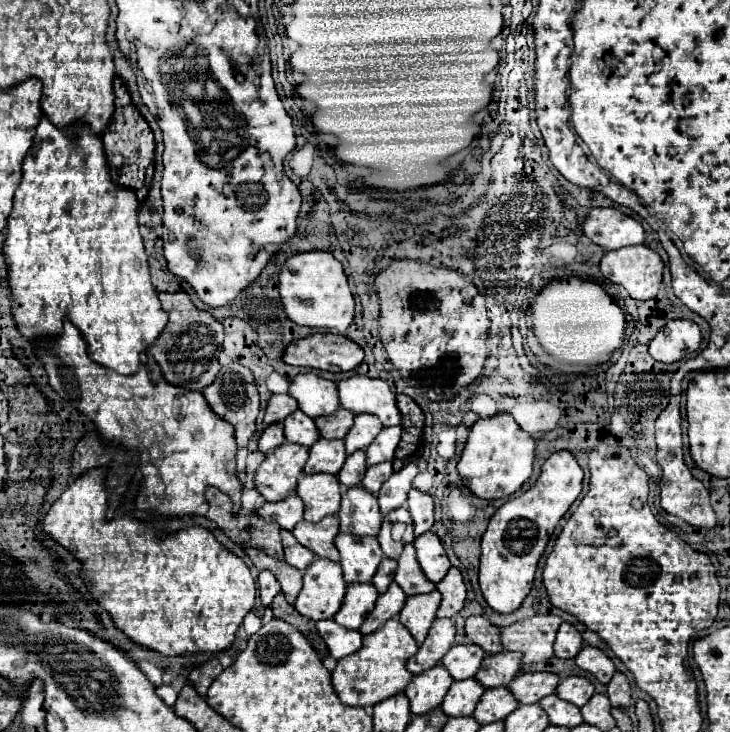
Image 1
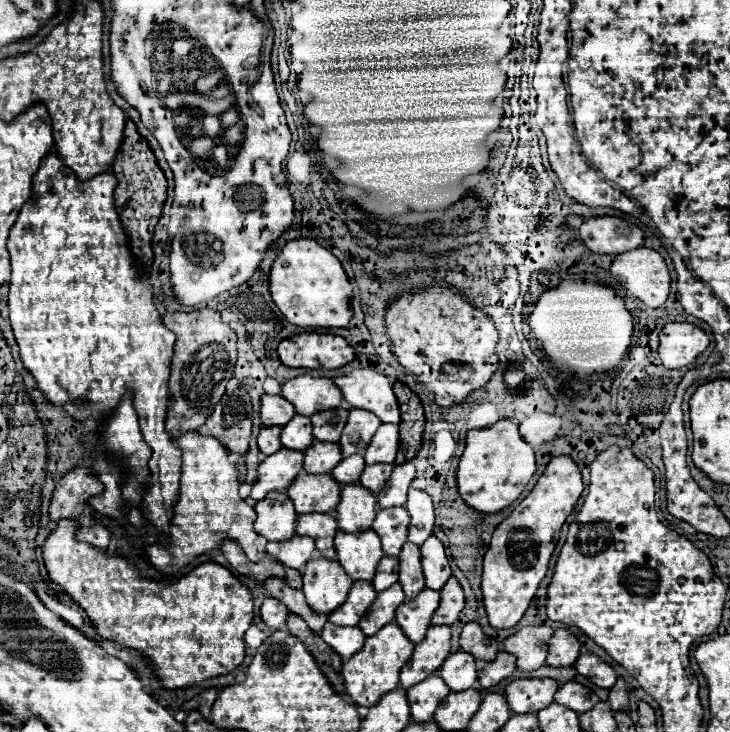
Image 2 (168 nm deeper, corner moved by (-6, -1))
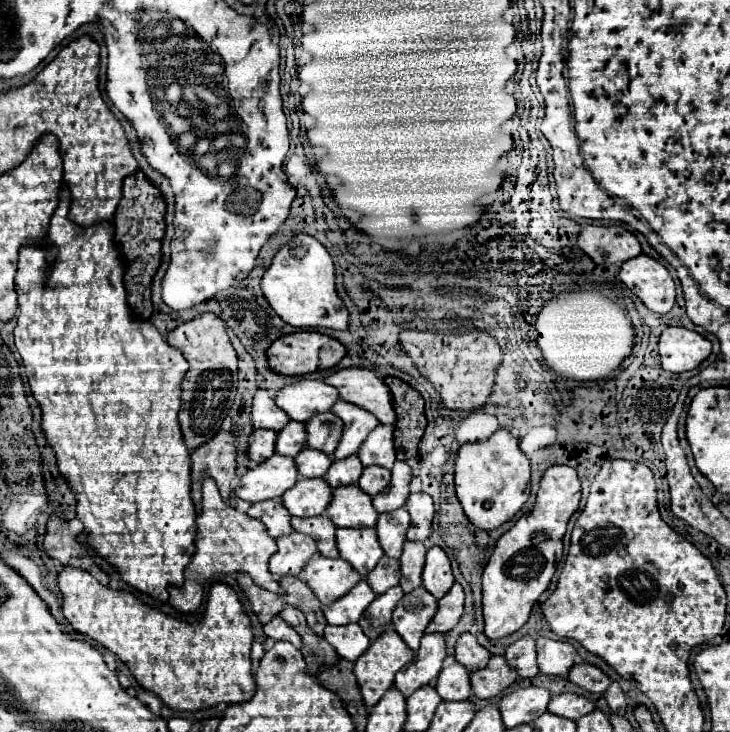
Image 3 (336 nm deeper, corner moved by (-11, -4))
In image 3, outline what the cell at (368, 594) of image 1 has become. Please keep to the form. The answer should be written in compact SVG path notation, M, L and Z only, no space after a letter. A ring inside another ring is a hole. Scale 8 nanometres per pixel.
M361 579L347 595L343 595L341 599L337 599L331 605L325 605L323 615L329 625L355 623L373 599L375 599L375 593L371 591L369 583L365 579Z

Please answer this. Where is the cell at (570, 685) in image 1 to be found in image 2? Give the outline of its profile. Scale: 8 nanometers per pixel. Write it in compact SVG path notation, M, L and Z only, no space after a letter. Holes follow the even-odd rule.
M570 680L570 682L566 682L558 688L558 692L554 696L554 702L572 708L578 714L584 714L598 702L598 696L588 686L580 684L576 680Z

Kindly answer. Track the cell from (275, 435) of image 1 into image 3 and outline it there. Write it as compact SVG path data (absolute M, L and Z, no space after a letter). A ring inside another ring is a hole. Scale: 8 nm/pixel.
M255 429L247 443L247 457L255 463L263 463L267 457L271 457L275 453L275 435L277 433L273 431Z

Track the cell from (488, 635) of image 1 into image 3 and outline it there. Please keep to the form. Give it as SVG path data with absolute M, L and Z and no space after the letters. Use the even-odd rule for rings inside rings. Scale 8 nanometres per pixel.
M463 633L463 635L457 639L455 659L457 659L457 663L461 663L463 667L467 667L469 673L483 669L483 667L487 665L489 657L491 657L491 653L489 653L485 647L481 647L471 633Z

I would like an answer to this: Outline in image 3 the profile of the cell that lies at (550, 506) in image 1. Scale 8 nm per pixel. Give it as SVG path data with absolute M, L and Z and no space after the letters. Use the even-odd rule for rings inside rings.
M567 465L549 467L541 477L533 509L529 513L521 515L517 519L517 523L509 531L505 531L501 535L501 539L497 541L495 551L493 551L493 555L489 557L489 561L483 569L483 599L481 599L481 605L483 605L483 619L485 619L483 633L487 635L487 639L507 637L527 623L533 605L537 603L539 595L551 583L551 577L555 573L559 555L563 555L563 535L565 535L565 529L567 529L567 523L569 523L571 515L579 507L579 499L581 499L581 483L579 483L579 477L577 477L575 469L571 469Z

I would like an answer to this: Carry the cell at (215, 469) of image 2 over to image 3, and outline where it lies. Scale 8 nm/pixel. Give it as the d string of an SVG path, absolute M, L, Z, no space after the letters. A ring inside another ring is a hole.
M205 479L203 481L203 511L197 517L197 551L191 559L191 563L185 569L185 583L183 587L171 587L169 589L169 603L179 613L195 613L203 601L203 591L191 591L191 585L199 585L201 589L211 581L213 575L239 575L247 573L255 585L283 595L279 587L279 577L271 575L267 569L269 557L277 551L277 543L273 537L267 535L267 529L259 519L251 519L249 515L231 509L219 495L215 481Z

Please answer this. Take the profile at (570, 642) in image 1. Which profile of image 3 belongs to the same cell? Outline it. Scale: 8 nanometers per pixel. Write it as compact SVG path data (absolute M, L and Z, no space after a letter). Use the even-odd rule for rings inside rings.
M537 637L537 665L545 675L567 675L567 671L575 665L577 651L567 641L553 641L547 637Z

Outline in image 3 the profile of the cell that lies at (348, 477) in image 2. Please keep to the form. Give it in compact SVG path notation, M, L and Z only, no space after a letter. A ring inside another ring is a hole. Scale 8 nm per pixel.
M349 455L347 459L335 459L323 477L333 489L349 483L357 483L359 475L363 473L363 465L359 463L357 455Z

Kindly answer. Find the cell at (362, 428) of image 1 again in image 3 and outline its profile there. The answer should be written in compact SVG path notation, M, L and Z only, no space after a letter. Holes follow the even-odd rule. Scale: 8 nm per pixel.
M337 401L335 407L331 407L331 413L335 413L339 419L343 419L343 437L335 449L337 459L345 459L347 455L355 455L363 443L363 439L367 439L367 435L379 425L379 421L375 419L375 415L371 415L369 411L363 411L347 401Z

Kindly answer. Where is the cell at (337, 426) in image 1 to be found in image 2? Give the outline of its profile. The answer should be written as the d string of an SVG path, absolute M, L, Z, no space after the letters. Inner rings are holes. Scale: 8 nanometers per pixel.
M338 406L334 410L324 410L314 414L312 418L314 426L314 438L324 440L324 442L338 442L342 436L342 430L348 420L348 408Z

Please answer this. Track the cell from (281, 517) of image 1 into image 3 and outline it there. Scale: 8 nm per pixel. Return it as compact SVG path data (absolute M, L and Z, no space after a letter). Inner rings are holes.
M261 501L261 503L253 503L247 511L249 517L255 517L259 521L265 523L267 527L267 533L277 539L277 537L283 537L283 535L289 535L293 529L291 529L291 515L287 513L285 507L281 507L281 501Z

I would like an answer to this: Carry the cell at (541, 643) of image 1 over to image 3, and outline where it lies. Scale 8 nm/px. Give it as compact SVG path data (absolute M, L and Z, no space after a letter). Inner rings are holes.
M533 637L517 639L513 645L509 645L505 649L503 657L505 657L507 665L513 671L517 671L517 675L521 679L531 679L531 677L535 677L539 673L537 663L535 663L537 655L535 655L535 641L533 641Z

